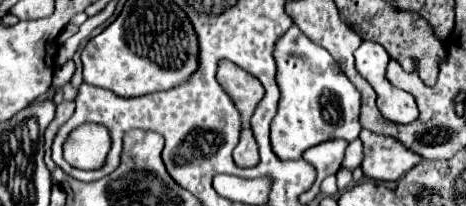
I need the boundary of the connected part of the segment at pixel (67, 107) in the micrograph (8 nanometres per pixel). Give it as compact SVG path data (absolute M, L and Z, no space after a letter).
M61 102L61 104L57 104L55 118L49 124L49 128L45 130L45 150L47 150L47 158L49 158L49 150L51 150L51 142L55 138L55 132L73 116L73 112L75 112L75 104L73 102Z

